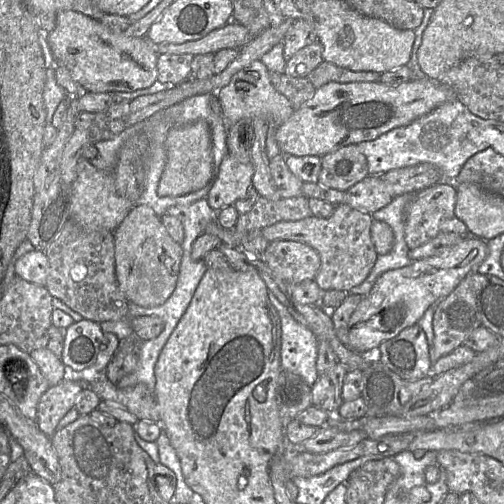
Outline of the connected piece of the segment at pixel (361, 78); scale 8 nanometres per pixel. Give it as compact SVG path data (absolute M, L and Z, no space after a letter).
M322 61L307 75L307 79L317 89L329 82L379 82L380 74L373 71L352 71L331 62Z

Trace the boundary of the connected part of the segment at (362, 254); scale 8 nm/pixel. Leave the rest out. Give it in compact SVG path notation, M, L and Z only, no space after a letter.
M347 204L335 206L329 218L311 216L297 221L282 221L259 230L268 243L289 240L312 247L320 257L320 268L314 278L323 290L349 292L359 285L371 272L378 253L371 239L371 214L357 210Z

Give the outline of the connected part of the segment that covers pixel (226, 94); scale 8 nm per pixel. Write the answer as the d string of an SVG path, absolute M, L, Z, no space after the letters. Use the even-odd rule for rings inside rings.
M255 60L246 68L237 72L230 82L217 92L221 105L222 116L228 126L241 119L265 119L271 125L278 127L285 123L293 114L294 109L290 101L272 86L269 71L260 61Z

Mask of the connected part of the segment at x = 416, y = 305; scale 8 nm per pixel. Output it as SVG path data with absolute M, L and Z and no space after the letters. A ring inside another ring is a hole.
M473 235L440 255L413 260L405 267L381 274L368 294L352 313L348 321L349 348L362 355L376 357L379 345L418 322L427 308L445 298L458 283L476 271L488 254L487 241Z

